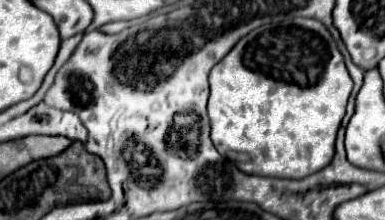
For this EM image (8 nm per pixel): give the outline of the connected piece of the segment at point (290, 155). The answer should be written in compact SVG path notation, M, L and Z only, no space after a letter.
M289 18L273 28L271 28L271 24L265 24L259 30L253 30L251 34L241 38L235 44L235 48L211 70L209 82L211 82L211 96L209 96L207 112L209 112L209 120L211 120L211 140L215 144L215 148L219 150L219 154L223 154L229 162L233 162L241 172L255 174L255 176L275 176L275 178L281 178L279 174L285 174L285 178L301 180L305 176L319 172L321 168L325 168L331 162L333 152L335 152L335 136L337 136L337 130L339 130L341 120L345 116L345 106L347 106L353 82L351 82L351 76L347 74L347 68L343 64L341 52L337 50L337 44L333 42L329 30L319 20Z

